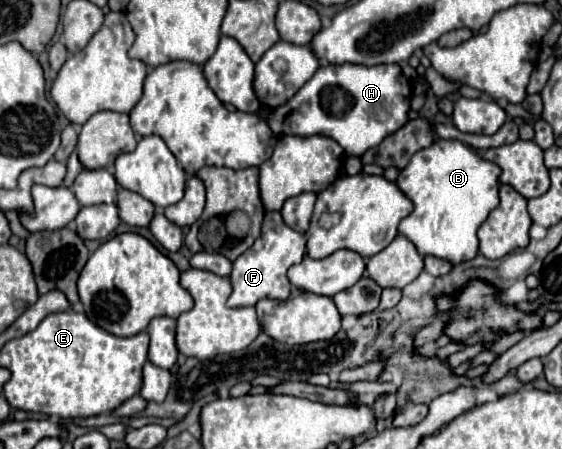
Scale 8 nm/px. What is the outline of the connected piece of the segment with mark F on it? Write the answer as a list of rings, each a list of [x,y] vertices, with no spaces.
[[[265,212],[261,236],[255,240],[255,244],[245,250],[235,262],[233,270],[229,274],[233,292],[227,300],[231,308],[237,306],[255,306],[263,298],[273,300],[287,300],[291,292],[291,284],[287,280],[287,270],[293,264],[299,264],[305,256],[305,236],[293,228],[289,228],[279,212]]]

